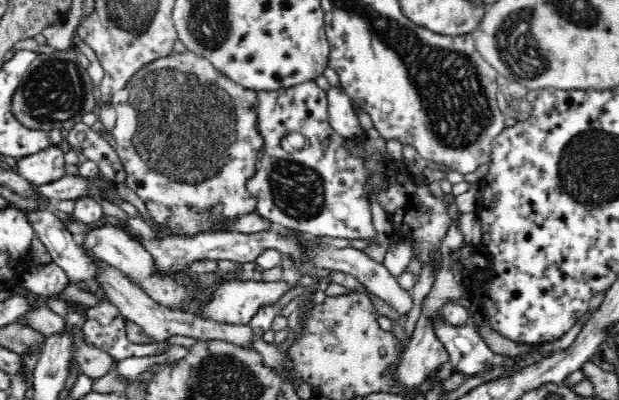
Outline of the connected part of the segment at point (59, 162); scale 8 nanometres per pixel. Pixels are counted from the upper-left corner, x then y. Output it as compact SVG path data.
M50 144L33 155L17 160L16 172L35 186L57 181L71 171L64 155L58 145Z

